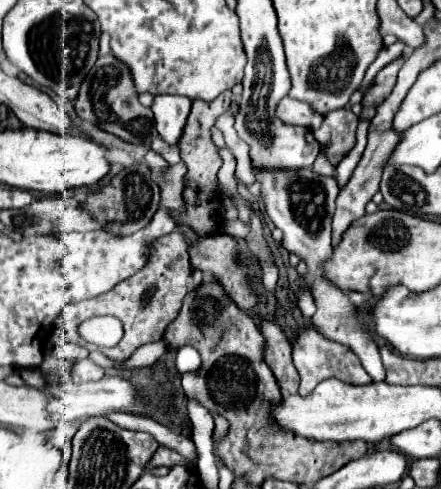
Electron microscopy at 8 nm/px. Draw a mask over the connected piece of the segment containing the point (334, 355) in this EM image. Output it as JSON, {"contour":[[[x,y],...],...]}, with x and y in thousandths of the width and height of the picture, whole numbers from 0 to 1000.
{"contour":[[[689,673],[676,685],[676,693],[667,697],[662,730],[667,730],[667,751],[671,751],[676,767],[680,767],[680,796],[676,796],[676,804],[689,808],[689,812],[703,808],[726,779],[748,775],[748,771],[771,775],[771,779],[794,783],[794,787],[834,787],[839,783],[839,771],[825,759],[825,751],[816,746],[812,730],[785,706],[766,706],[766,701],[721,685],[721,677],[712,677],[712,673]]]}

